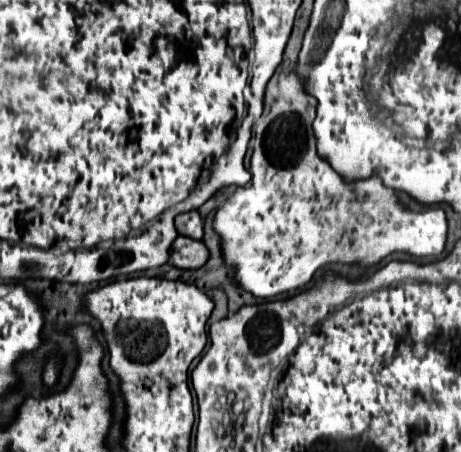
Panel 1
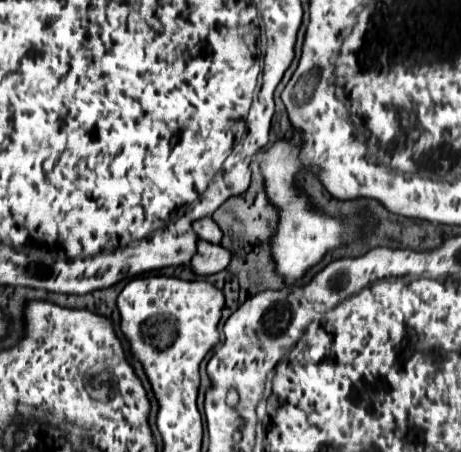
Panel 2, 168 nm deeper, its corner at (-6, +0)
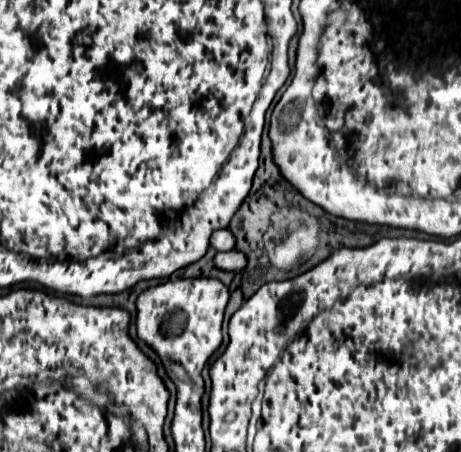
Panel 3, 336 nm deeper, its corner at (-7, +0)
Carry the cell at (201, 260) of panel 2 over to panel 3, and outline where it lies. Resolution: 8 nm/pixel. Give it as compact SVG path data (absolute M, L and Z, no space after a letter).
M230 250L230 252L218 252L214 258L216 268L226 270L226 272L240 272L246 266L246 256L238 250Z

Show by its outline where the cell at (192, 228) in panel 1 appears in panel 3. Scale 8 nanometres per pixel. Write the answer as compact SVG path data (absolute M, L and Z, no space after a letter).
M216 230L216 232L212 234L212 238L210 238L210 244L212 244L212 248L216 248L218 252L228 252L228 250L234 250L236 240L234 240L234 236L232 236L230 230Z

